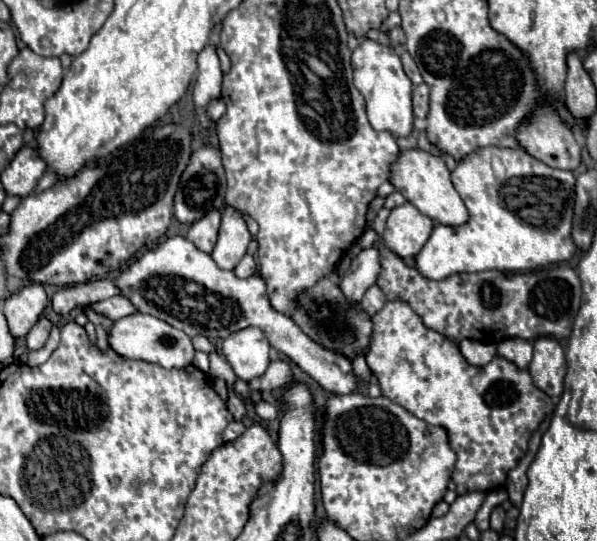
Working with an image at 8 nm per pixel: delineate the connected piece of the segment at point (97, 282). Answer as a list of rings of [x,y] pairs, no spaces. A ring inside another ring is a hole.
[[[90,279],[80,285],[58,289],[50,299],[50,307],[60,315],[68,315],[74,307],[86,307],[112,295],[118,295],[118,287],[114,287],[110,279]]]

